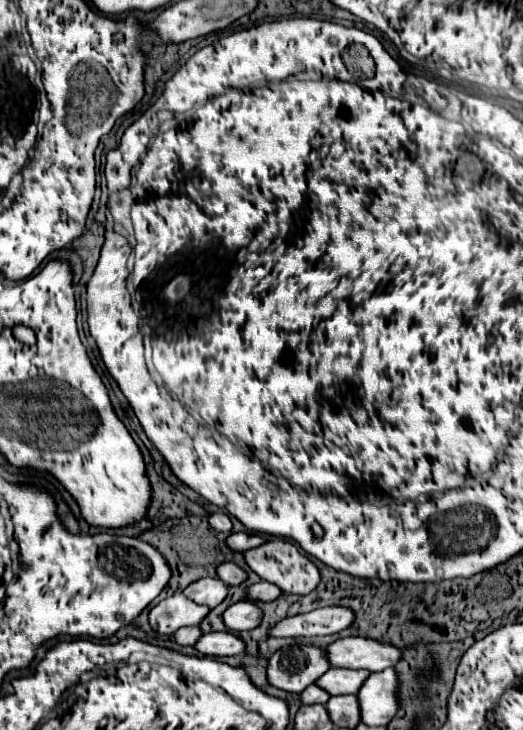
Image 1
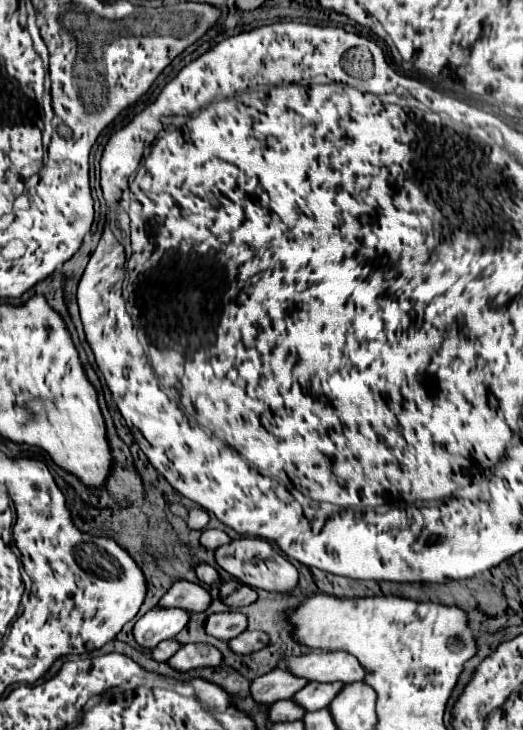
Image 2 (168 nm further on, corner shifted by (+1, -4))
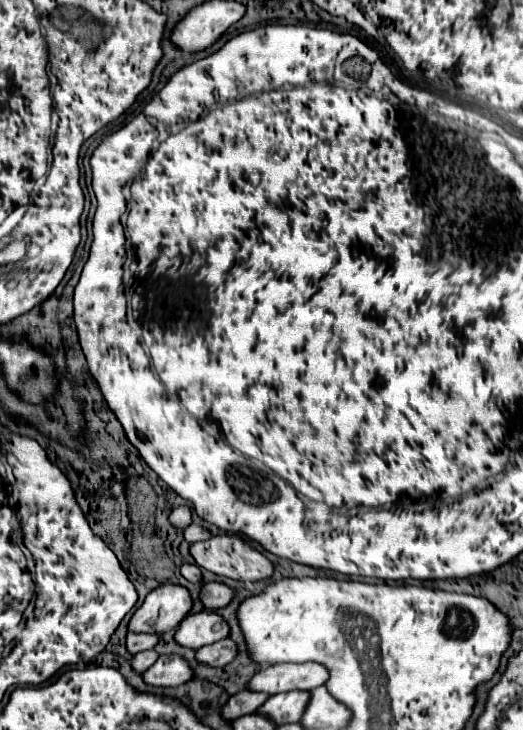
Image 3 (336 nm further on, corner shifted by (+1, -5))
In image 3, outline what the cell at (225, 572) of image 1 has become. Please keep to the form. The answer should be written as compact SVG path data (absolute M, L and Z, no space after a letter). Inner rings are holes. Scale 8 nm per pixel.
M183 564L183 566L181 566L181 574L183 574L189 582L201 582L201 580L203 580L203 574L201 574L199 566L195 566L195 564Z

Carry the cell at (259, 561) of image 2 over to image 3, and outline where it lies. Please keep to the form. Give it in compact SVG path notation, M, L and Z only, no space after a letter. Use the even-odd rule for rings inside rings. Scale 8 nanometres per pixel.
M223 534L223 536L213 536L205 542L195 542L195 544L191 544L191 556L195 558L197 566L211 570L219 576L227 576L227 578L243 580L243 582L267 580L275 572L273 562L267 560L259 550L255 550L245 538L241 538L237 534Z

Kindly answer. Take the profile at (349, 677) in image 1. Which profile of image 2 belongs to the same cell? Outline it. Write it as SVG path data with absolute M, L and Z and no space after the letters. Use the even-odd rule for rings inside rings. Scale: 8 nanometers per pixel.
M307 683L303 689L299 689L291 701L297 703L299 707L303 707L305 711L317 711L317 709L325 709L329 705L329 701L333 699L333 693L337 693L337 689L341 687L341 683Z

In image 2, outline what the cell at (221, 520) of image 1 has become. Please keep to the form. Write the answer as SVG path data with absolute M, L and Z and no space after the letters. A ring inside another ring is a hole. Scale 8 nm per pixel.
M191 509L189 511L189 517L187 517L187 525L191 527L191 529L205 529L207 527L207 523L209 523L209 515L203 511L203 509Z

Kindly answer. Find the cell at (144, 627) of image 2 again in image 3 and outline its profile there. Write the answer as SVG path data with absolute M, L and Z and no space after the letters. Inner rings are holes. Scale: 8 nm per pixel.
M129 632L127 634L127 650L131 654L143 652L143 650L151 650L159 644L161 634L137 634L137 632Z

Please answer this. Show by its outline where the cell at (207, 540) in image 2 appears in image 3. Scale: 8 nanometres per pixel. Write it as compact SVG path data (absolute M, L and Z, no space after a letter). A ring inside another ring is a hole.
M191 524L191 526L187 526L185 528L185 532L183 532L183 536L185 536L185 540L187 542L201 542L201 540L209 540L213 534L207 530L207 528L203 528L203 526L197 526L197 524Z

